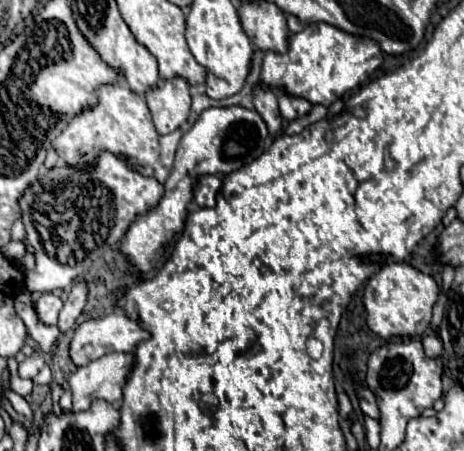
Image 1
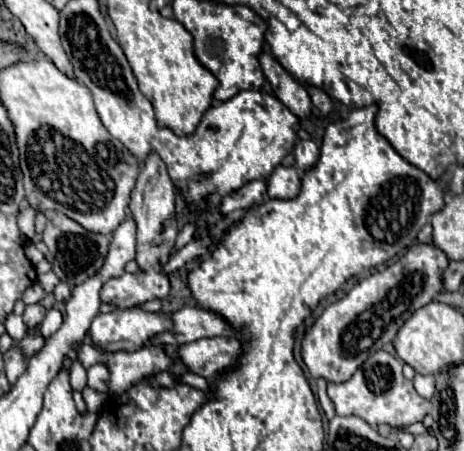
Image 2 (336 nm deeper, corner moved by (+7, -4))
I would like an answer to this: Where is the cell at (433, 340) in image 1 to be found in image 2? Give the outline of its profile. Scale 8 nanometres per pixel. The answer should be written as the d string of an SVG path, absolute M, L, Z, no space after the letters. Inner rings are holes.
M416 374L416 380L414 380L414 386L416 386L416 392L422 396L422 398L426 398L426 400L430 400L432 398L432 394L434 394L434 376L422 376L422 374Z

